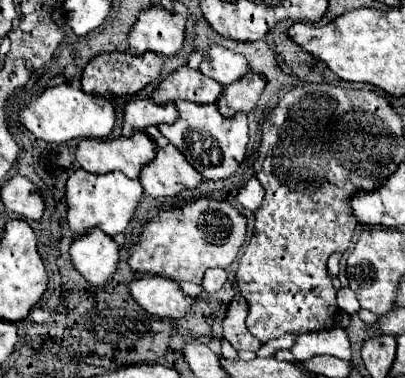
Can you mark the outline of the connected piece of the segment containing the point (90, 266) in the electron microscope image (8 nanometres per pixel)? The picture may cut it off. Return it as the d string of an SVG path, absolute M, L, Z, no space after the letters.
M99 228L79 236L71 248L71 262L79 274L93 286L103 286L115 274L115 264L119 260L119 246L113 238Z

